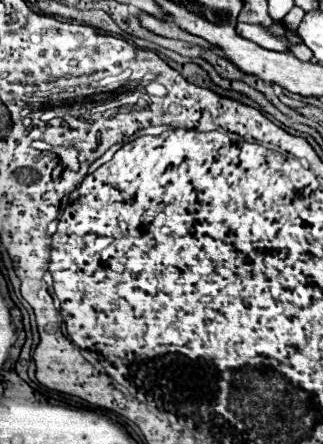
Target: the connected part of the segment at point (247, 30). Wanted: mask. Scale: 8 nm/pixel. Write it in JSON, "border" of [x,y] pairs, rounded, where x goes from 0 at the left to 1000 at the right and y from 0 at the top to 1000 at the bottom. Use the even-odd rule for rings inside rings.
{"border":[[[737,52],[731,70],[743,74],[743,83],[755,83],[755,88],[768,88],[768,92],[786,92],[793,101],[805,101],[805,106],[817,106],[817,110],[836,110],[836,115],[873,115],[873,119],[879,119],[879,115],[898,115],[892,101],[885,101],[867,83],[842,79],[830,65],[805,61],[805,56]]]}

